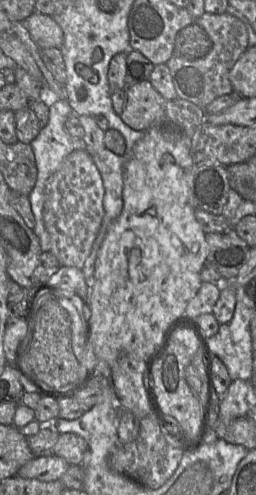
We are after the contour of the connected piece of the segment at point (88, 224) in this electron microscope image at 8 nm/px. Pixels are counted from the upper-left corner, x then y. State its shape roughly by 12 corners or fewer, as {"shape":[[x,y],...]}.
{"shape":[[85,149],[49,178],[50,252],[82,270],[103,220],[101,174]]}

